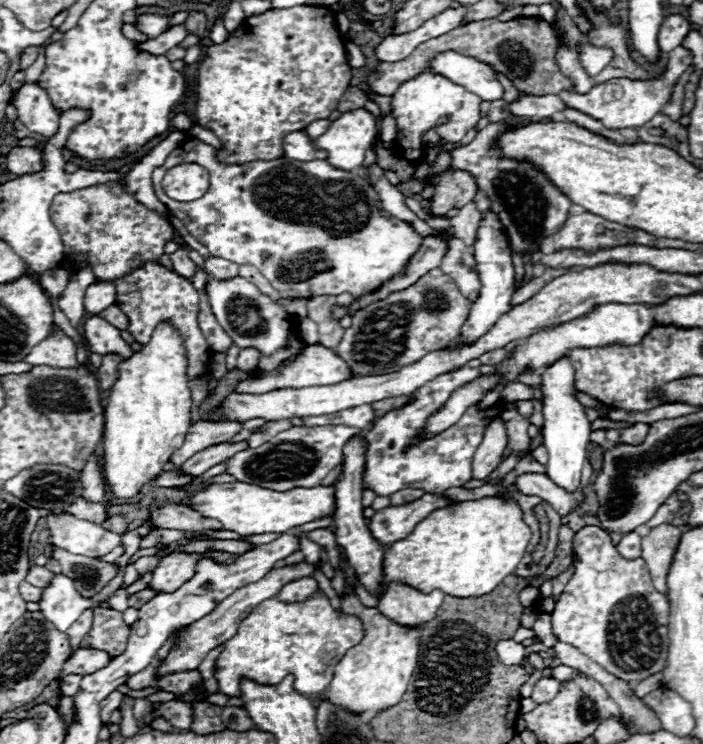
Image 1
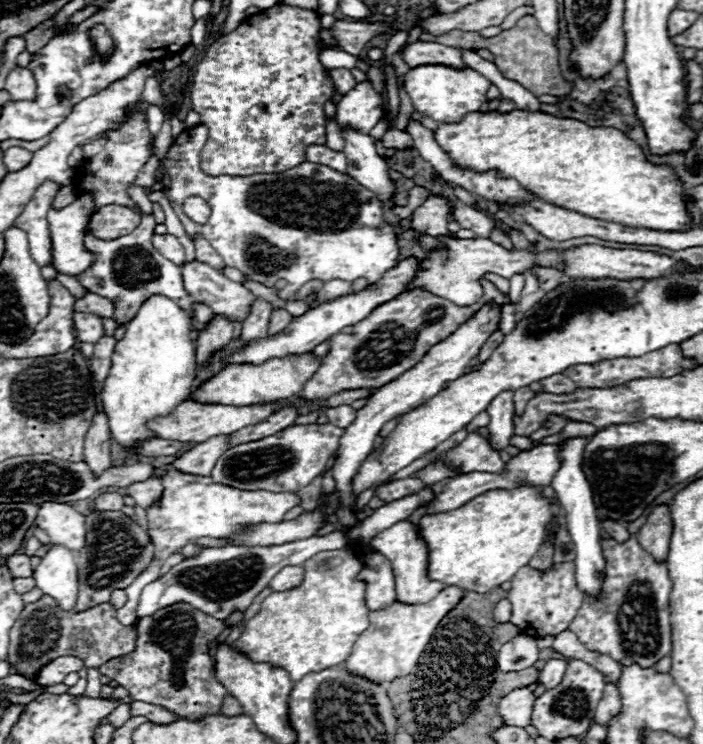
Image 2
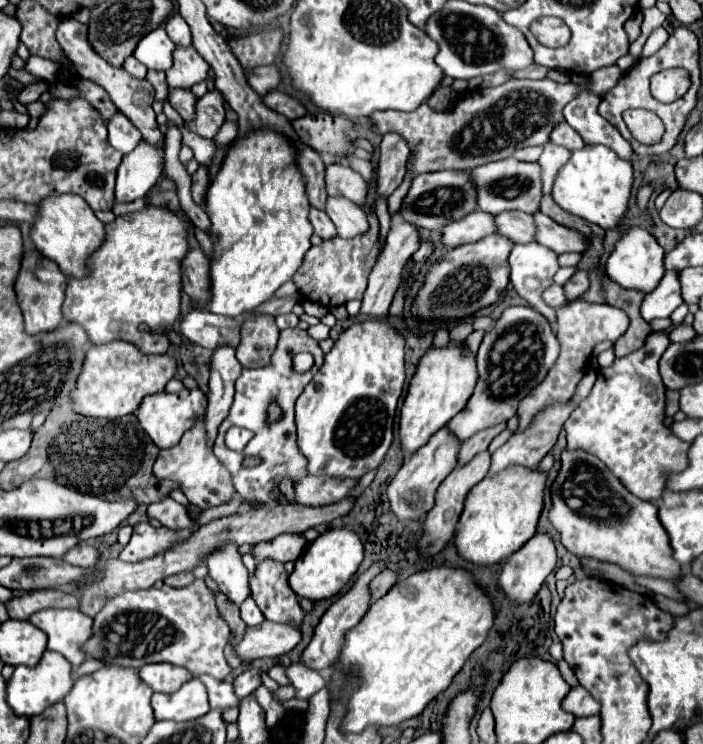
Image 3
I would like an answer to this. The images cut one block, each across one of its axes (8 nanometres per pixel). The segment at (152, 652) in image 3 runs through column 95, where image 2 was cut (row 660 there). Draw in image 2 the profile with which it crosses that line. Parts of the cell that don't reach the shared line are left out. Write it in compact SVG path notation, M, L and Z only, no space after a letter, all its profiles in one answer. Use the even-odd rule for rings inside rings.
M632 536L626 542L602 540L606 562L604 590L596 608L588 596L584 596L580 614L574 618L570 630L578 640L596 652L610 654L620 664L640 664L644 668L654 666L662 656L672 650L672 628L668 596L672 592L672 582L668 576L666 562L656 562ZM632 606L632 610L628 610Z

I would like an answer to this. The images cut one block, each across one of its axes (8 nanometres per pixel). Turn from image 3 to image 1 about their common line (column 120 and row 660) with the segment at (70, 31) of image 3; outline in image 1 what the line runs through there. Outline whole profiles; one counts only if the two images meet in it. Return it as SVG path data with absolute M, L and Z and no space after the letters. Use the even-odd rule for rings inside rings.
M80 648L62 668L62 676L66 674L80 674L80 676L86 676L86 674L92 674L96 670L102 670L106 668L108 664L112 662L112 656L104 650L92 650L92 648Z

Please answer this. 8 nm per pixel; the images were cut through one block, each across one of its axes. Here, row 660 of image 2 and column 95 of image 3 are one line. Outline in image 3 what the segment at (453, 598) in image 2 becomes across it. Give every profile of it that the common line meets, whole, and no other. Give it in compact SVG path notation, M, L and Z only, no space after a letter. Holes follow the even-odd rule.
M112 340L112 344L92 346L86 354L82 374L72 392L74 410L90 418L120 418L136 412L144 396L162 392L170 378L174 378L178 364L172 356L144 356L134 344Z

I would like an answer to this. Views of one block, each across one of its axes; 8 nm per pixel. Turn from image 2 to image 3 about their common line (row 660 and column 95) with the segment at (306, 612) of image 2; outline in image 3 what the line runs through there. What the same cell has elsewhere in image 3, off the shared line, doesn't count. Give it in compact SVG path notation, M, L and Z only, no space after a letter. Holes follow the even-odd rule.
M146 206L146 208L142 208L140 212L132 212L132 214L124 214L124 216L118 216L112 224L108 224L106 226L106 240L104 240L104 244L94 252L94 256L90 258L92 262L92 272L90 272L90 276L88 278L80 278L80 280L76 280L76 278L70 278L68 280L68 288L66 288L66 300L64 300L64 308L62 308L62 312L64 312L64 318L68 320L68 322L78 322L78 324L82 324L84 328L86 328L86 332L88 332L88 338L92 340L92 344L104 344L104 342L110 342L110 340L128 340L128 342L132 342L132 344L136 344L142 352L146 352L146 354L162 354L162 352L166 352L168 350L168 346L170 346L170 340L168 340L168 336L166 334L158 334L158 328L172 328L174 326L174 322L180 318L180 290L182 290L182 284L180 284L180 264L182 264L182 260L184 260L184 256L188 254L188 228L190 228L190 222L180 214L180 212L172 212L172 210L168 210L168 208L150 208L150 206ZM140 324L146 324L150 330L148 332L142 332L140 330Z

